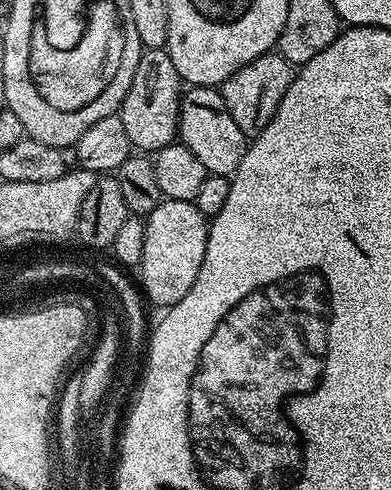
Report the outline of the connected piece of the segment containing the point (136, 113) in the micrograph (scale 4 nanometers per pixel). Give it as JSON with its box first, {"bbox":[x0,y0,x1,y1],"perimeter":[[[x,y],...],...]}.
{"bbox":[119,49,183,152],"perimeter":[[[142,49],[131,88],[127,88],[127,96],[121,101],[119,111],[123,128],[127,128],[127,140],[134,151],[156,152],[164,146],[174,145],[182,93],[183,83],[168,49]]]}

